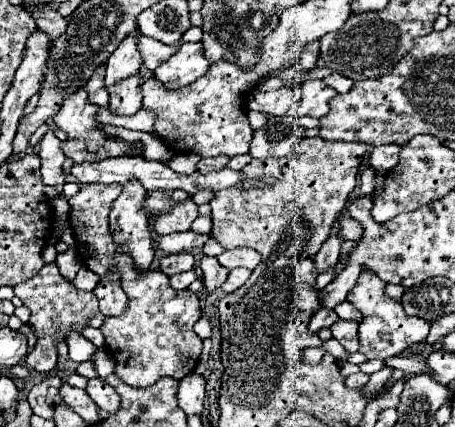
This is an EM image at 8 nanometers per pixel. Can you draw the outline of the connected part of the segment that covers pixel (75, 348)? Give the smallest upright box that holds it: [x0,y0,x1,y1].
[67,330,95,362]

